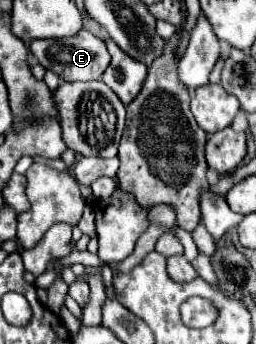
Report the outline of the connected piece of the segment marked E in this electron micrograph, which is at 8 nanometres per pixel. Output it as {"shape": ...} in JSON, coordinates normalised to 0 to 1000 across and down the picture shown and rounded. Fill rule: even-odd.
{"shape":[[[316,84],[309,102],[293,108],[254,108],[254,113],[199,113],[199,119],[121,119],[121,154],[152,172],[152,183],[223,212],[238,235],[363,235],[395,230],[402,206],[418,201],[434,160],[410,137],[410,125],[371,108],[363,96]]]}

